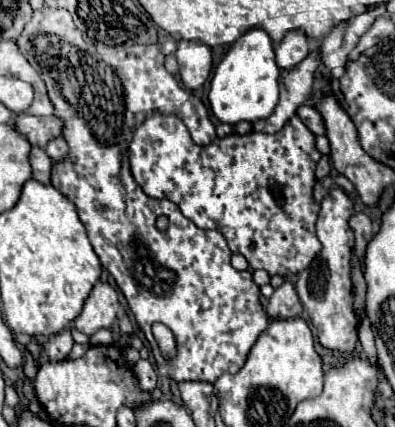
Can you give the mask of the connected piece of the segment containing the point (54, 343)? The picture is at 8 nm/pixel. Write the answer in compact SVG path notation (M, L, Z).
M63 329L61 333L53 335L41 349L41 363L47 363L51 359L59 361L59 359L65 359L67 353L71 351L71 347L75 345L73 337L71 337L71 331L69 329Z

